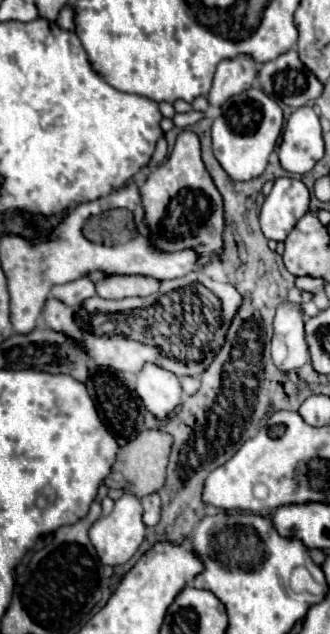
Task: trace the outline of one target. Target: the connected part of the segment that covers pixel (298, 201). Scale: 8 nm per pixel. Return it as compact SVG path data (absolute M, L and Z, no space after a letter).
M278 178L260 208L260 226L266 238L286 240L296 222L308 212L308 188L296 178Z

